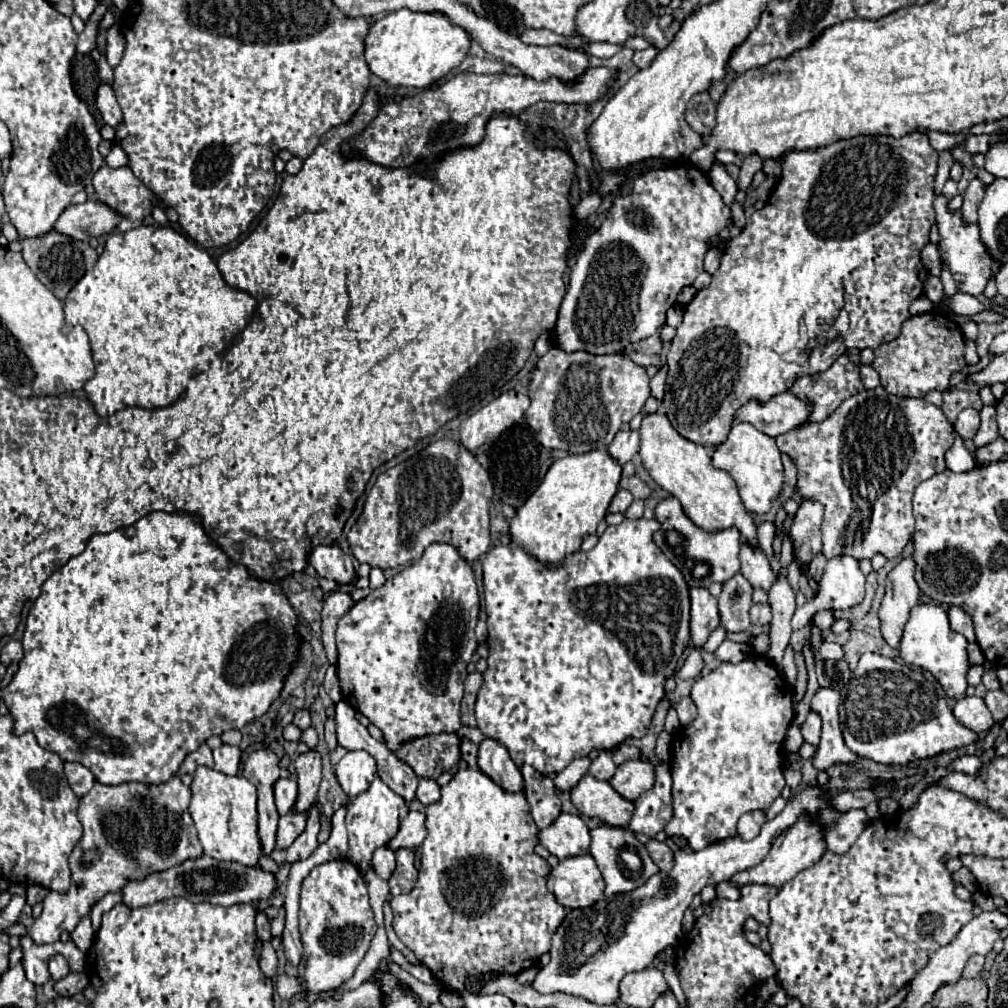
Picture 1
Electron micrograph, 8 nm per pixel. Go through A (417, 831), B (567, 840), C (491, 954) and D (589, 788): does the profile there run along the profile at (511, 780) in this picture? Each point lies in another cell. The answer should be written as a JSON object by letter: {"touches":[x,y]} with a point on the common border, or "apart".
{"A":"apart","B":"apart","C":{"touches":[495,781]},"D":"apart"}

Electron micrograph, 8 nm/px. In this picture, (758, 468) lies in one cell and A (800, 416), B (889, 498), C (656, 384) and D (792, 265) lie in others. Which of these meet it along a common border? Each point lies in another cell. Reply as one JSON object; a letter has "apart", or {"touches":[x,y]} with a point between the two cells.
{"A":{"touches":[756,428]},"B":{"touches":[777,446]},"C":"apart","D":{"touches":[725,438]}}

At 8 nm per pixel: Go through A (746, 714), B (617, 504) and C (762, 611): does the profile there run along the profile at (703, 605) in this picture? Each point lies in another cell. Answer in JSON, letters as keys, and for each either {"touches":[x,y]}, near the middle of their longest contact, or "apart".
{"A":"apart","B":"apart","C":"apart"}

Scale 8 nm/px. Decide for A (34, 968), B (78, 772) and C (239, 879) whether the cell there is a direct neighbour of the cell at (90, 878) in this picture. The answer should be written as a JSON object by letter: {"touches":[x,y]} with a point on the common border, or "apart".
{"A":{"touches":[37,943]},"B":{"touches":[88,791]},"C":{"touches":[160,871]}}

